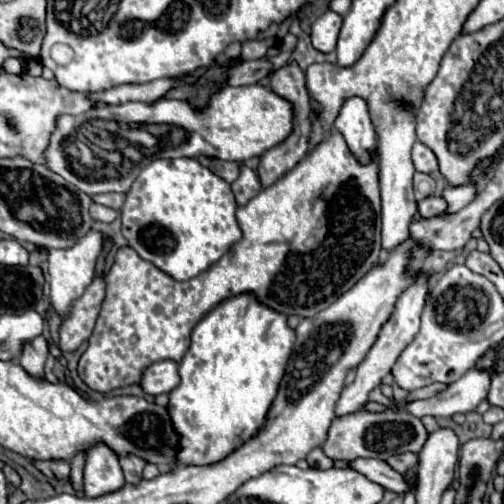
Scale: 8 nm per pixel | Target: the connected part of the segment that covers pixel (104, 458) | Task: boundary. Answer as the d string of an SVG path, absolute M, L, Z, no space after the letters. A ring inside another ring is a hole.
M101 441L87 449L87 463L83 477L87 497L99 497L125 485L117 455Z

